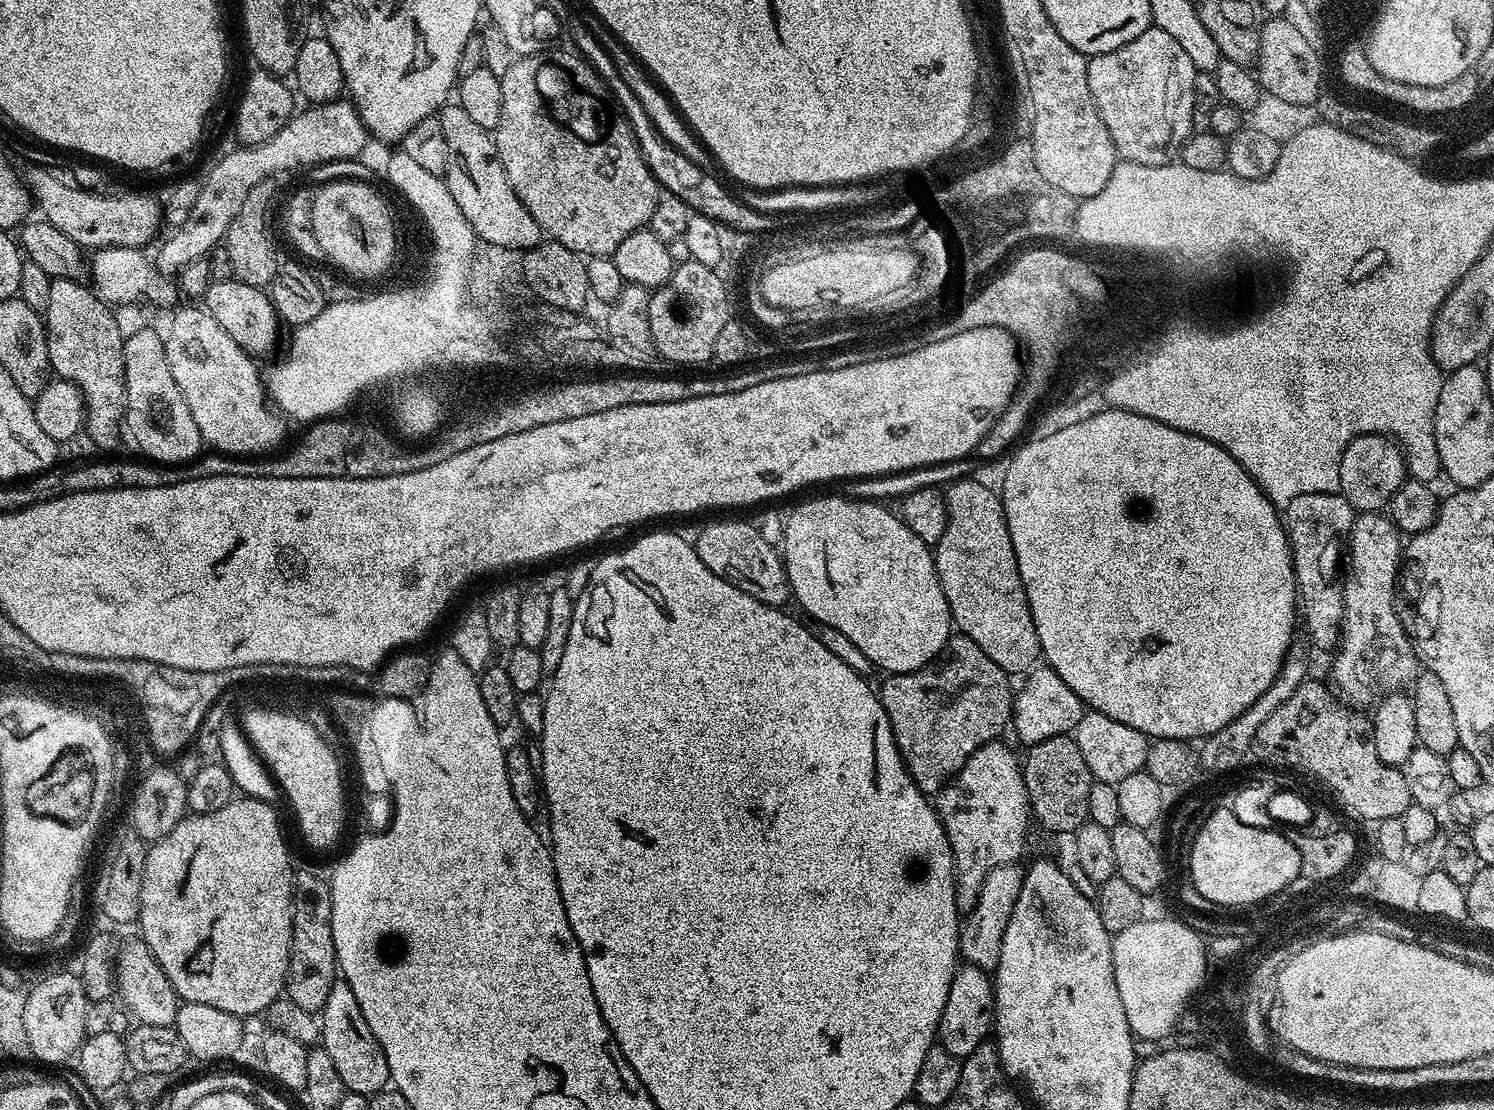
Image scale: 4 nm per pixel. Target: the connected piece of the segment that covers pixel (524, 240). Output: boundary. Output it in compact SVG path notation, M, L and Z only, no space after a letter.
M459 102L445 104L438 115L442 122L442 134L446 134L448 151L448 170L442 179L448 185L450 194L454 194L454 202L458 202L458 210L462 210L466 222L470 222L472 229L487 243L512 252L523 254L541 244L542 233L538 222L530 218L530 210L526 210L518 194L514 194L510 178L506 178L506 170L500 161L493 133L473 122Z

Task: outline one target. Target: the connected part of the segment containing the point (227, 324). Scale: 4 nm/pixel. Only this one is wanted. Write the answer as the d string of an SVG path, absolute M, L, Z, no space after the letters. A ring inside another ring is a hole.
M235 278L228 281L211 281L202 297L202 304L222 330L225 330L238 346L242 346L244 352L261 358L260 356L273 350L278 340L280 319L267 291Z

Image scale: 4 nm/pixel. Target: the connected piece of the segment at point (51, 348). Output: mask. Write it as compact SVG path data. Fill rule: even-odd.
M53 277L50 286L50 306L44 313L45 321L45 332L47 334L47 353L50 354L50 362L52 366L52 371L59 379L69 380L73 384L76 384L81 393L84 395L85 403L88 406L85 419L85 429L89 432L94 443L98 444L100 447L106 450L114 449L120 438L120 430L122 434L122 417L125 409L125 360L123 358L123 348L125 342L125 333L122 332L120 324L117 318L114 316L115 312L109 305L102 303L96 296L93 295L91 289L81 281L76 281L72 279L58 279Z

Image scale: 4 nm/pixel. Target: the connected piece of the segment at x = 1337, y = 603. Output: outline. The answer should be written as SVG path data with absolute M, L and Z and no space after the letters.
M1339 492L1330 494L1298 494L1283 505L1282 519L1292 548L1292 569L1296 575L1298 612L1308 630L1312 644L1331 653L1340 643L1340 627L1344 624L1344 581L1342 557L1357 513Z

